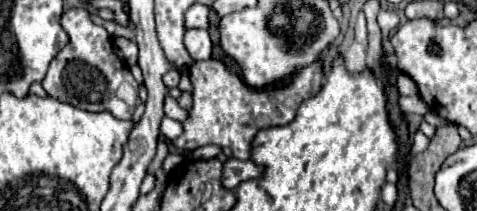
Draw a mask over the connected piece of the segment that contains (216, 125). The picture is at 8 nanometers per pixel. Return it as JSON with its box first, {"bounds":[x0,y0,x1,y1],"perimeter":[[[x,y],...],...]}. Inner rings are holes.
{"bounds":[172,58,324,160],"perimeter":[[[210,58],[210,60],[198,60],[190,68],[190,82],[192,82],[192,98],[194,106],[190,110],[190,118],[184,122],[184,134],[176,138],[172,144],[180,150],[196,150],[206,144],[218,144],[218,146],[230,146],[234,152],[234,158],[238,160],[250,160],[252,154],[252,140],[262,128],[270,126],[284,126],[294,120],[298,106],[316,96],[322,88],[324,70],[322,62],[316,60],[308,66],[304,66],[290,84],[282,86],[268,86],[262,90],[250,88],[244,84],[244,80],[234,74],[222,60]],[[250,114],[254,118],[254,124],[242,124],[240,116]]]}

